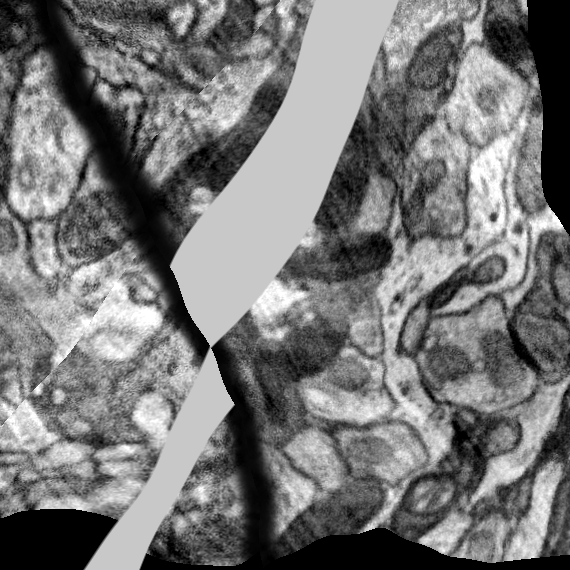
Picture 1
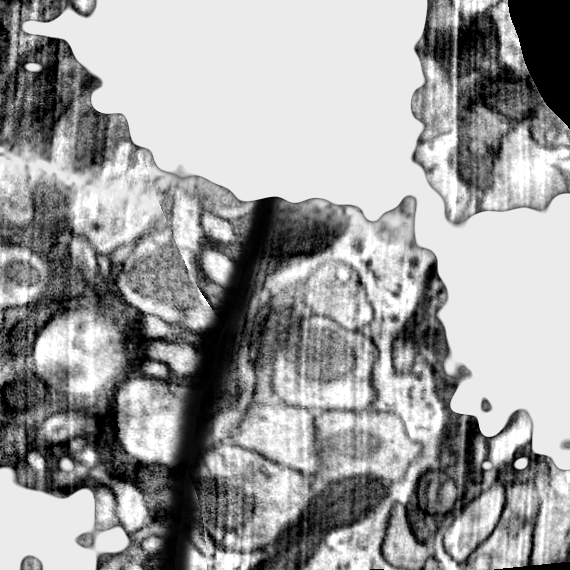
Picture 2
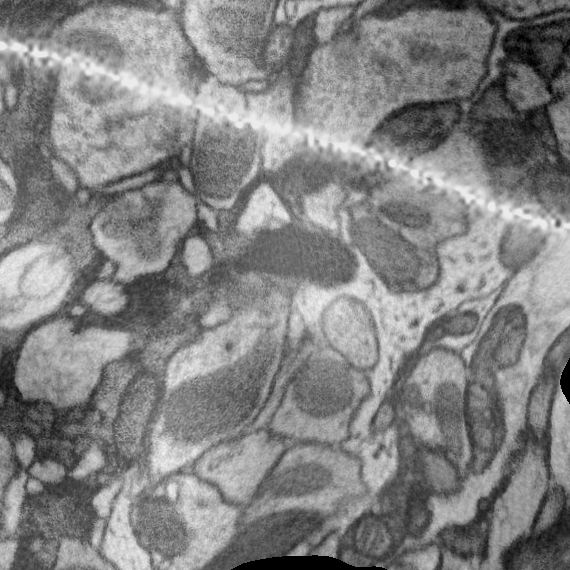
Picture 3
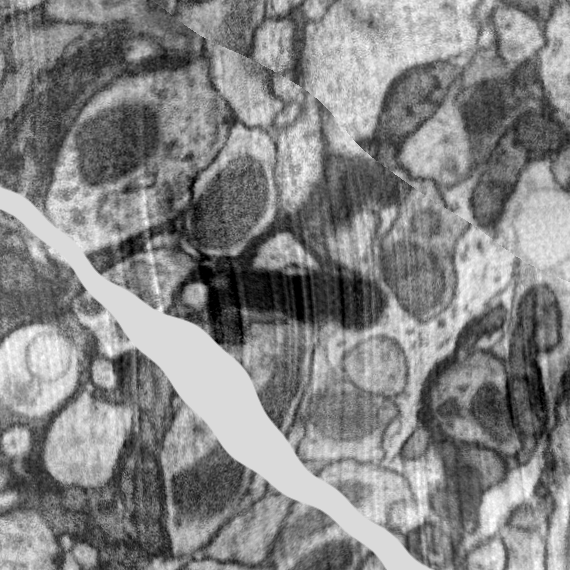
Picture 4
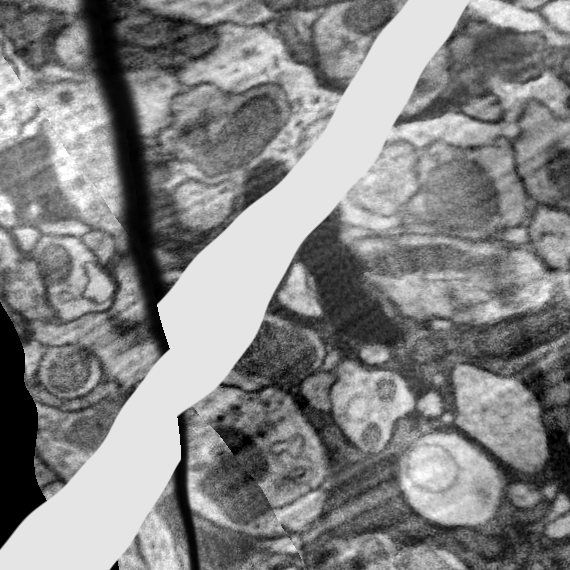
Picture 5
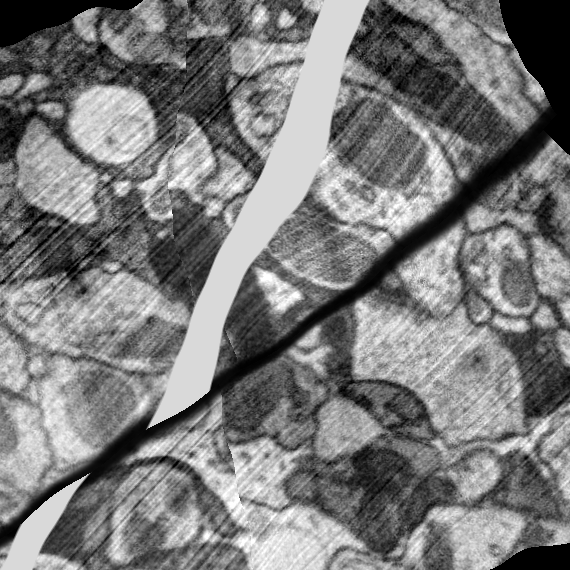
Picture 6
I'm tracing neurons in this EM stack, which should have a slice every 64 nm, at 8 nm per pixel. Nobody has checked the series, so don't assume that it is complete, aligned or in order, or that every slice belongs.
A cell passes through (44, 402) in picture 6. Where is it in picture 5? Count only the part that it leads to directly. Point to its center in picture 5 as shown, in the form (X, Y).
(472, 194)

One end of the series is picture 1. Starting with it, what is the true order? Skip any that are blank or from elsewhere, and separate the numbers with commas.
1, 2, 3, 4, 5, 6

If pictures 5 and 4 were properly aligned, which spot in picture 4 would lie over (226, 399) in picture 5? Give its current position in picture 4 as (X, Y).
(194, 152)

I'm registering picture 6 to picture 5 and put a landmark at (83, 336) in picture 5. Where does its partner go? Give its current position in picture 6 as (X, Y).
(484, 212)

